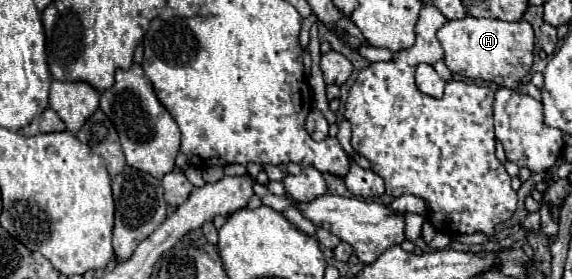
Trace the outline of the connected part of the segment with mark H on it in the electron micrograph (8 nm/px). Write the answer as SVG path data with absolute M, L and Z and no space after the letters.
M464 17L446 21L438 31L438 41L444 47L446 67L466 79L492 81L498 87L518 89L520 81L530 73L534 59L534 29L528 21L502 21Z

